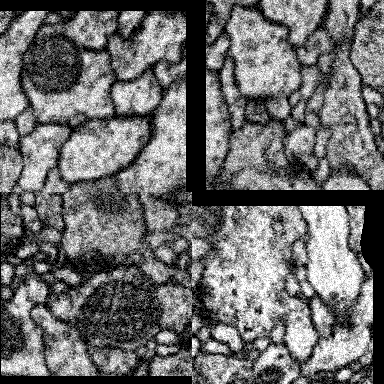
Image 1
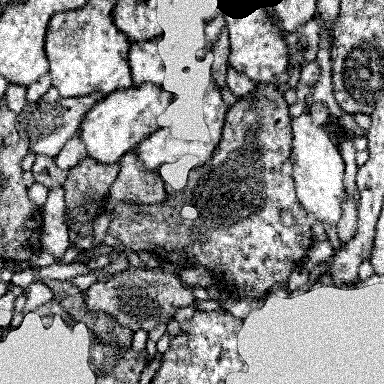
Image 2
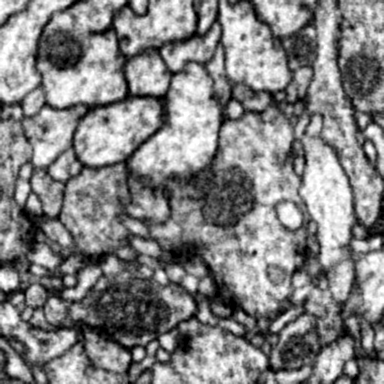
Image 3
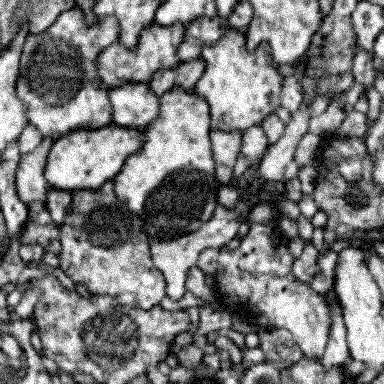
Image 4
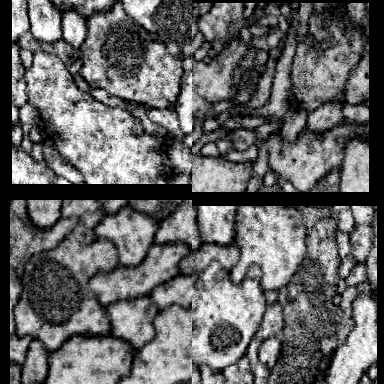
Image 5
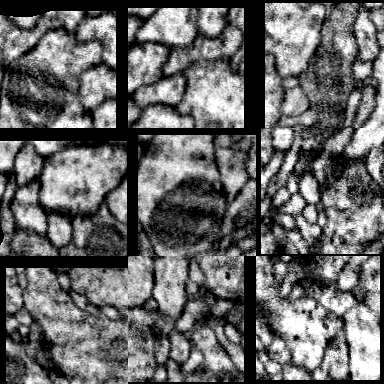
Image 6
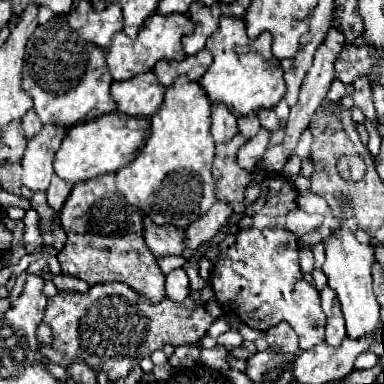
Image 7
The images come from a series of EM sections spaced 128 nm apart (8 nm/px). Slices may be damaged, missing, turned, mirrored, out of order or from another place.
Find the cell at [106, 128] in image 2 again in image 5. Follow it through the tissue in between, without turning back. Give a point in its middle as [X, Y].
[83, 376]

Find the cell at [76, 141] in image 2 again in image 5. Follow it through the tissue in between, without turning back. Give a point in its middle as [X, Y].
[74, 25]

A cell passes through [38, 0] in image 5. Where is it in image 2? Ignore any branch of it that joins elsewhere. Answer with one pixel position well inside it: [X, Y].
[46, 126]

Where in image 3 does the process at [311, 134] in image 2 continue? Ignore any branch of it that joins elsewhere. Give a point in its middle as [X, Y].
[325, 190]

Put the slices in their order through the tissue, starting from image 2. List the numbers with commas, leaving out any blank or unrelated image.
2, 3, 1, 7, 4, 6, 5

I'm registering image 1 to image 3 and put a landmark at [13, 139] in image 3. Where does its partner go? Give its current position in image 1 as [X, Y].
[7, 149]

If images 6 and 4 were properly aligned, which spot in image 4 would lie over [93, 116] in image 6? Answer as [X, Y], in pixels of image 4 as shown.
[106, 105]

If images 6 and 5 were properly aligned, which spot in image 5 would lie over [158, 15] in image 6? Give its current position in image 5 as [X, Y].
[180, 207]

